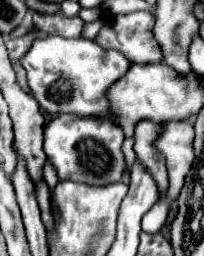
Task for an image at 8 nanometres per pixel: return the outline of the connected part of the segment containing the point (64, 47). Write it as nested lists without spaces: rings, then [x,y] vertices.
[[[59,35],[37,37],[29,53],[21,59],[21,65],[27,71],[33,97],[47,113],[73,113],[79,117],[95,117],[119,123],[107,99],[109,87],[131,67],[131,61],[119,51],[105,51],[89,39],[65,39]]]

